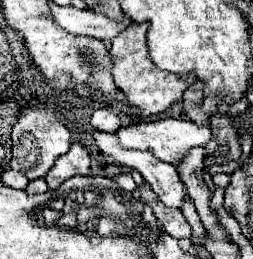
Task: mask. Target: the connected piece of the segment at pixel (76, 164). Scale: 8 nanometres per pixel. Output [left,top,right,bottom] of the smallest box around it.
[45,144,91,190]

